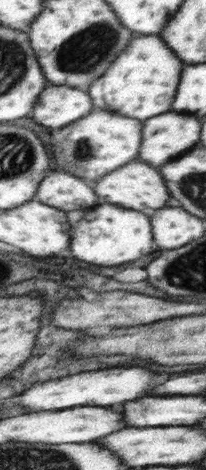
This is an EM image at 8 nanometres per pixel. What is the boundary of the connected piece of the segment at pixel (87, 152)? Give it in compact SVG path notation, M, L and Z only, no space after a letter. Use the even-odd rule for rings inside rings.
M93 111L87 119L65 127L53 135L53 153L61 169L71 171L73 175L83 175L85 179L93 179L95 183L117 171L117 167L125 167L131 161L137 161L143 147L143 127L145 123L139 119L131 119L125 115L109 113L109 111Z

